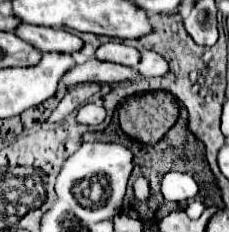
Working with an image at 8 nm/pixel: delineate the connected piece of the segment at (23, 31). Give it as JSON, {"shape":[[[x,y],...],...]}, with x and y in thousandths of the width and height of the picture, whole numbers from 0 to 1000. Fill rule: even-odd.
{"shape":[[[96,99],[70,125],[70,151],[122,185],[140,185],[166,220],[218,228],[218,220],[262,220],[262,228],[341,228],[367,203],[367,177],[332,159],[323,142],[262,125],[262,116],[175,116],[175,108],[122,108]]]}

